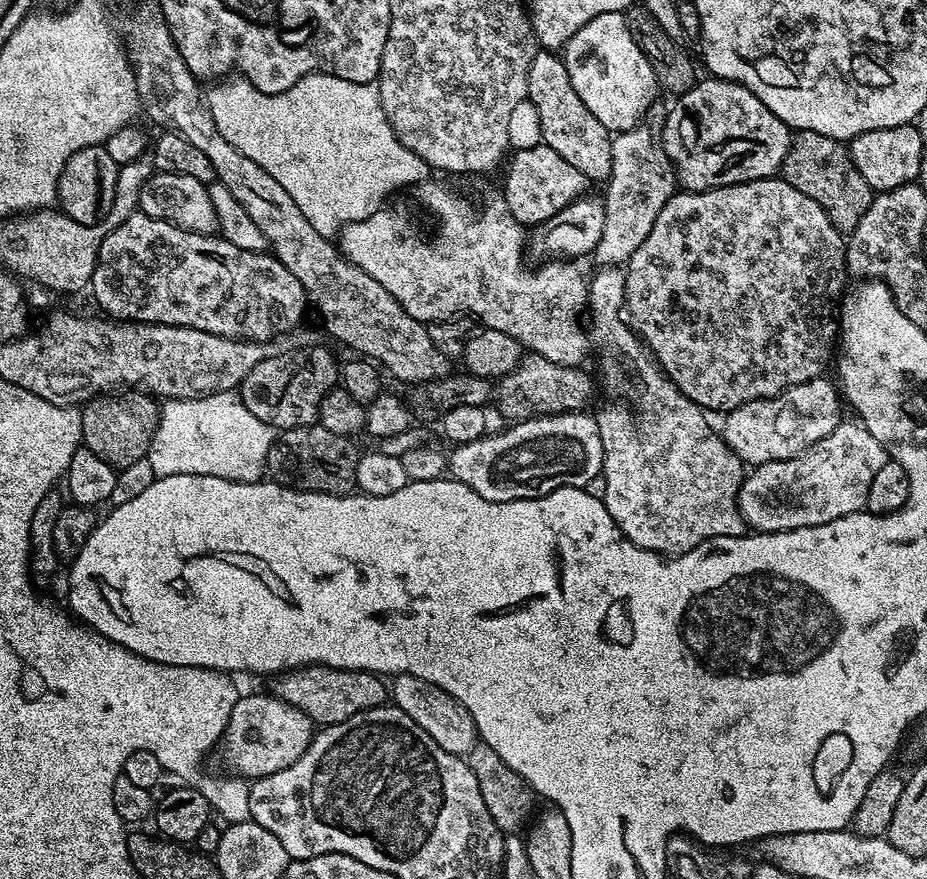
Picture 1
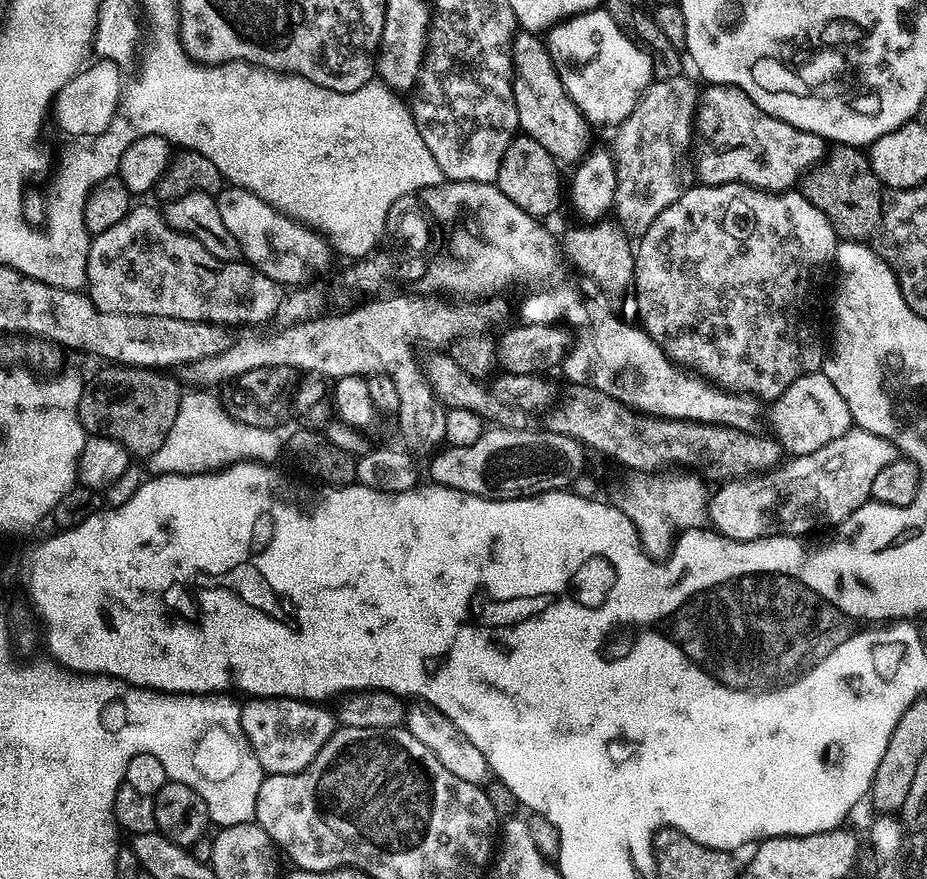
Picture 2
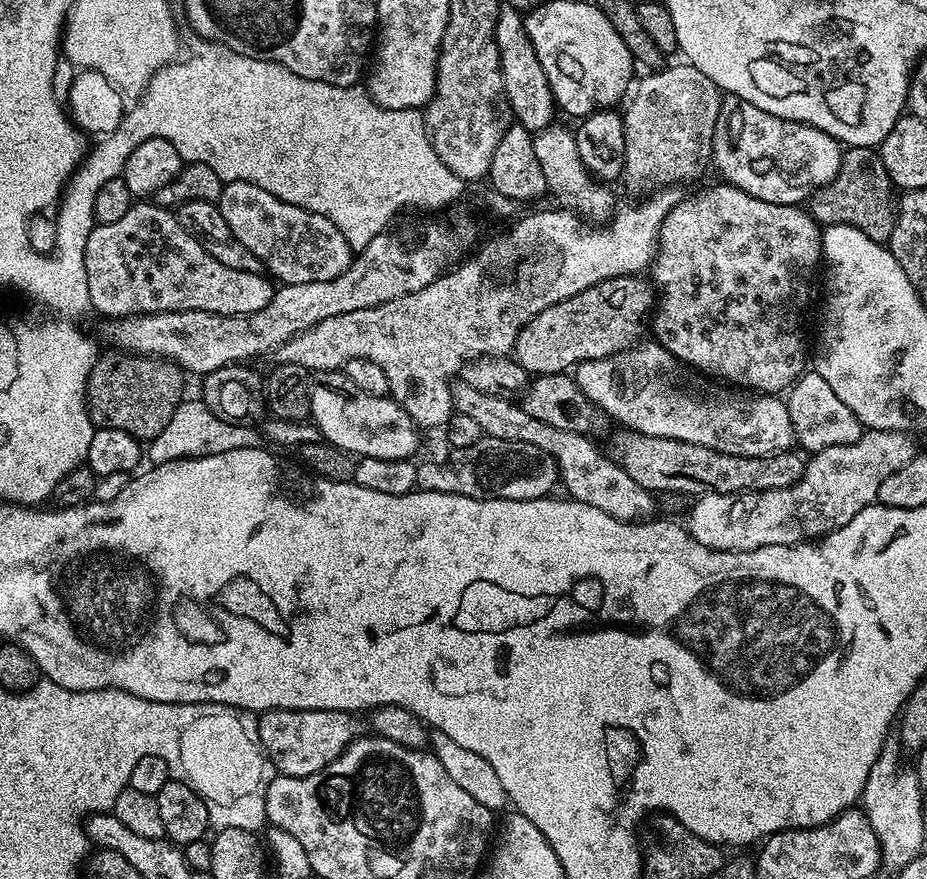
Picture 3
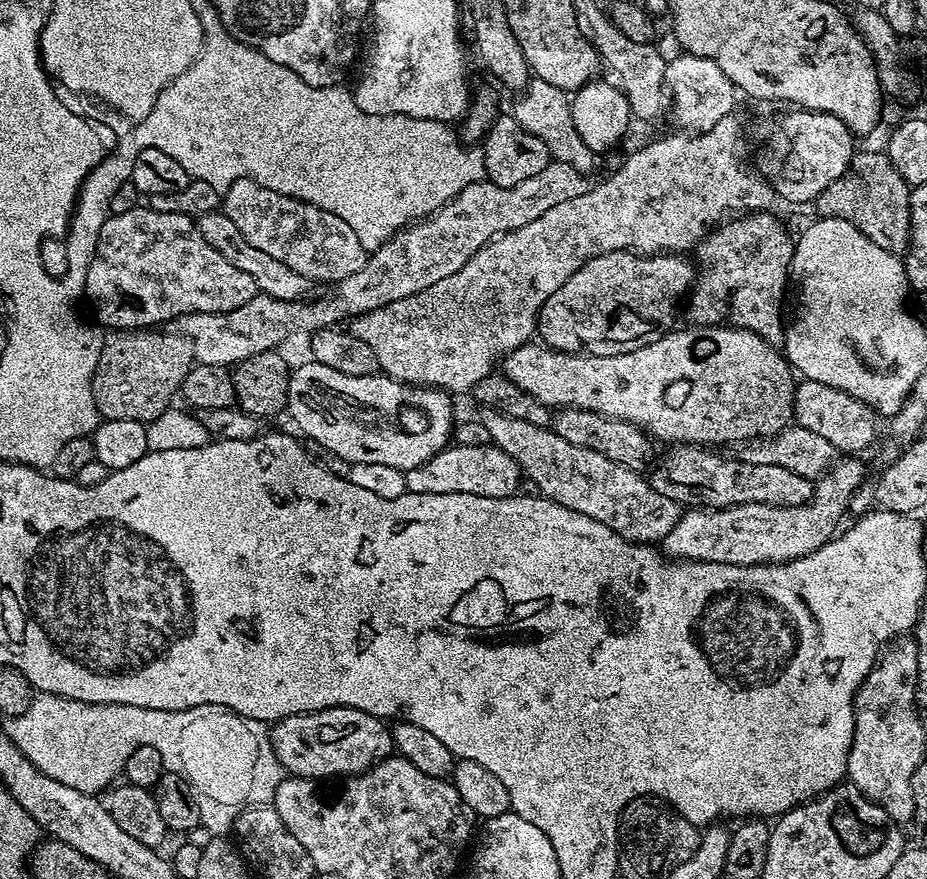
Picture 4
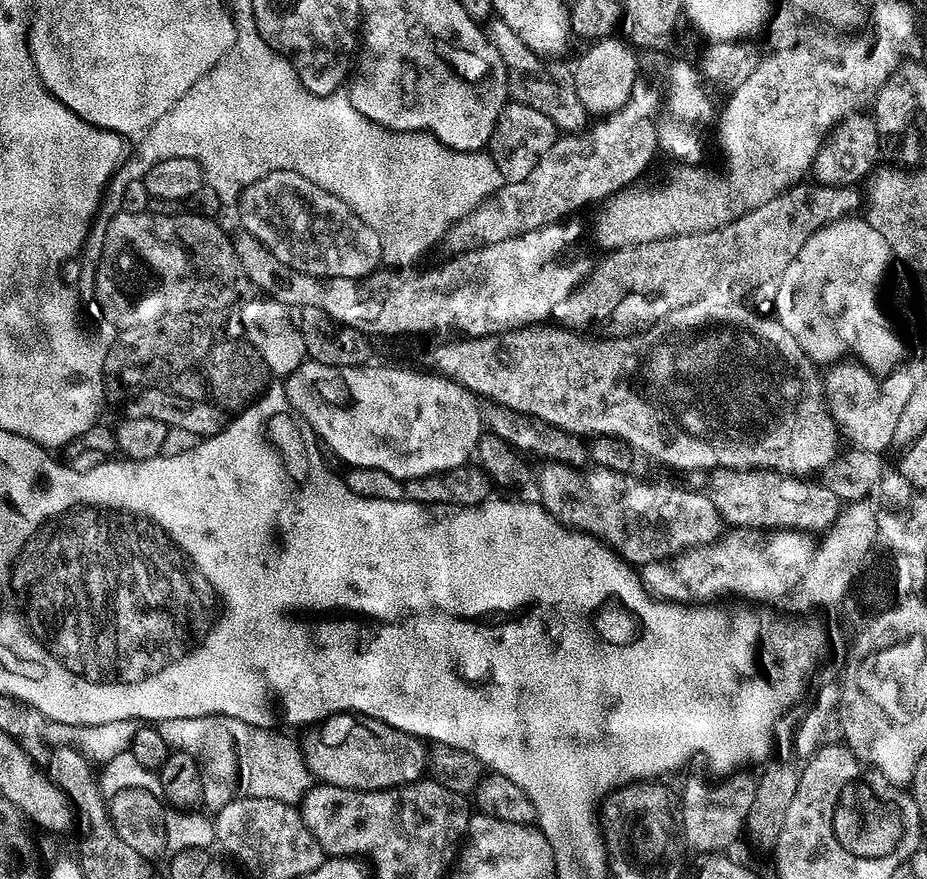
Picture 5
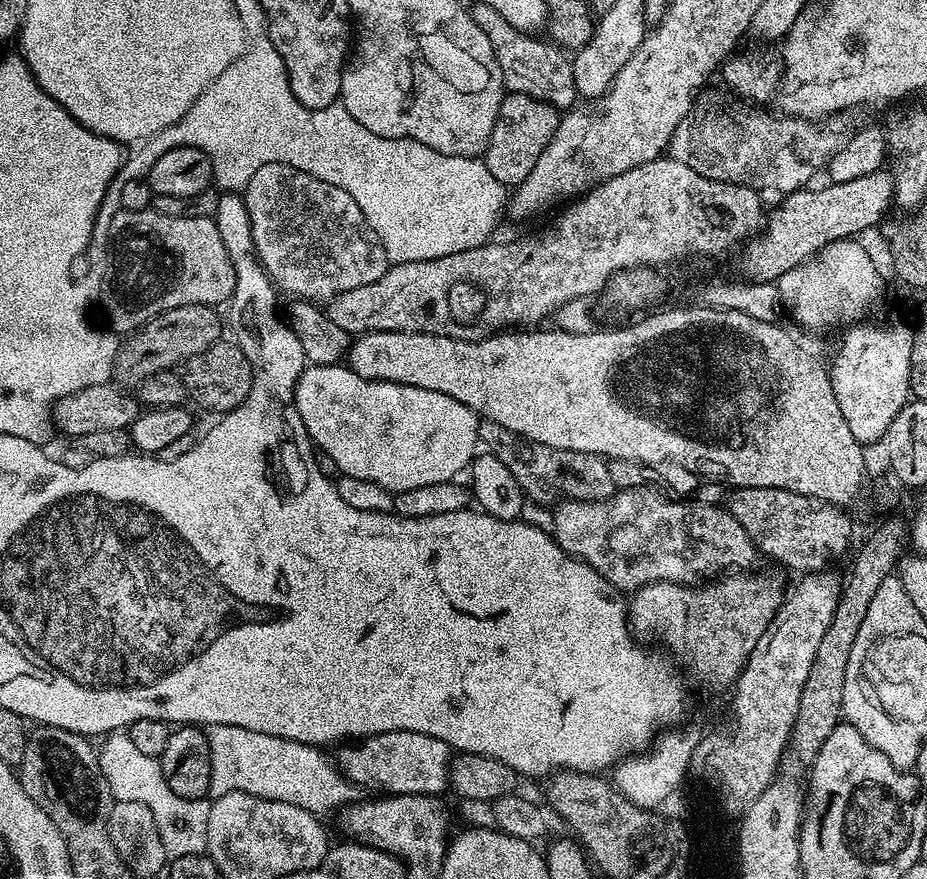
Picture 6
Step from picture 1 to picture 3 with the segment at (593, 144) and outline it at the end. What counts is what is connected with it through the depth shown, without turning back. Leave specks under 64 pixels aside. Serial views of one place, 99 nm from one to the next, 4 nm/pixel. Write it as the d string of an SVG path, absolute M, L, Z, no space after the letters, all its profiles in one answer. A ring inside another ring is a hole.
M506 2L501 3L496 18L496 45L500 55L500 70L504 79L504 89L512 107L515 123L521 124L527 132L537 133L549 127L557 115L556 99L552 97L550 86L546 82L546 72L534 54L534 46L524 29L524 17L517 9Z

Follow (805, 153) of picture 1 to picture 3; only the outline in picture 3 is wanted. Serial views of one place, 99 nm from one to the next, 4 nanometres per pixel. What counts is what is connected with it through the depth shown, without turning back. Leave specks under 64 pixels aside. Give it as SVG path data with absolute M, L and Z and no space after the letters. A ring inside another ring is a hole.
M849 147L843 153L840 169L834 178L812 193L810 211L816 223L821 226L849 224L862 230L862 234L872 240L887 242L896 221L892 192L894 185L886 174L886 166L879 151L876 148Z

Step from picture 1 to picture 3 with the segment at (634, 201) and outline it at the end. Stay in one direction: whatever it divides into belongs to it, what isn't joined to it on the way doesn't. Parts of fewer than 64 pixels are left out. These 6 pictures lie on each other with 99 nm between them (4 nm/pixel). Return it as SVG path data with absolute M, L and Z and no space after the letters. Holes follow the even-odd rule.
M679 62L669 63L667 66L652 70L648 77L635 85L630 99L627 101L628 109L623 109L624 137L626 138L626 154L624 155L623 179L632 184L656 184L652 186L678 186L682 180L694 177L704 168L712 158L712 139L714 126L720 113L722 93L702 70L692 64Z

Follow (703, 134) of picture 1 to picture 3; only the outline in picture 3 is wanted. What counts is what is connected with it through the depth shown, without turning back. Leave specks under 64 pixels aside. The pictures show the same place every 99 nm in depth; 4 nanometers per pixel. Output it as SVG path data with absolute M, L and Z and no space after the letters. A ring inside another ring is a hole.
M725 95L720 101L711 163L727 183L762 202L803 205L816 189L834 178L841 159L840 141L814 126L778 118L737 96Z

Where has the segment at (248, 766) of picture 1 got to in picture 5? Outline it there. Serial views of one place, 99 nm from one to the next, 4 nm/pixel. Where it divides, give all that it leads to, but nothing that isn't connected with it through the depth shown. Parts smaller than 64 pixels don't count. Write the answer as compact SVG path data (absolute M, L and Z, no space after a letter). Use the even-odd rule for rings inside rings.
M336 712L305 732L298 740L298 751L309 773L321 784L369 792L412 784L425 775L426 746L421 737L392 728L378 718Z

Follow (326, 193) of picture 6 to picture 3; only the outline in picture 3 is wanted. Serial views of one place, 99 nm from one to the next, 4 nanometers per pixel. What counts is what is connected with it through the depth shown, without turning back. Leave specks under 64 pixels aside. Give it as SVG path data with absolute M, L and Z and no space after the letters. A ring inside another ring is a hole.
M229 180L218 203L222 218L226 218L226 226L234 230L234 238L238 238L250 254L257 256L265 269L277 281L280 279L281 285L326 282L330 278L338 278L338 274L352 264L354 249L330 218L308 212L290 202L282 202L274 198L270 190L262 190L262 186Z

